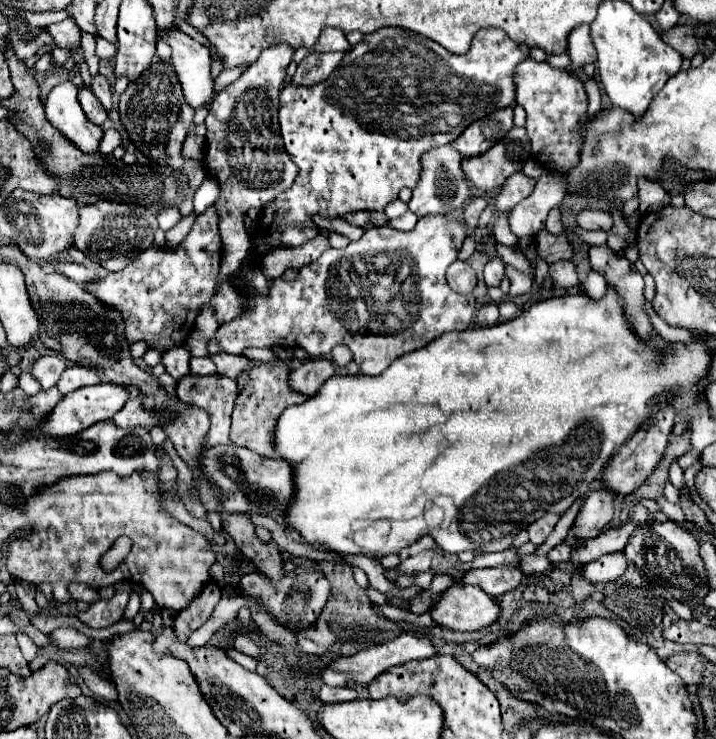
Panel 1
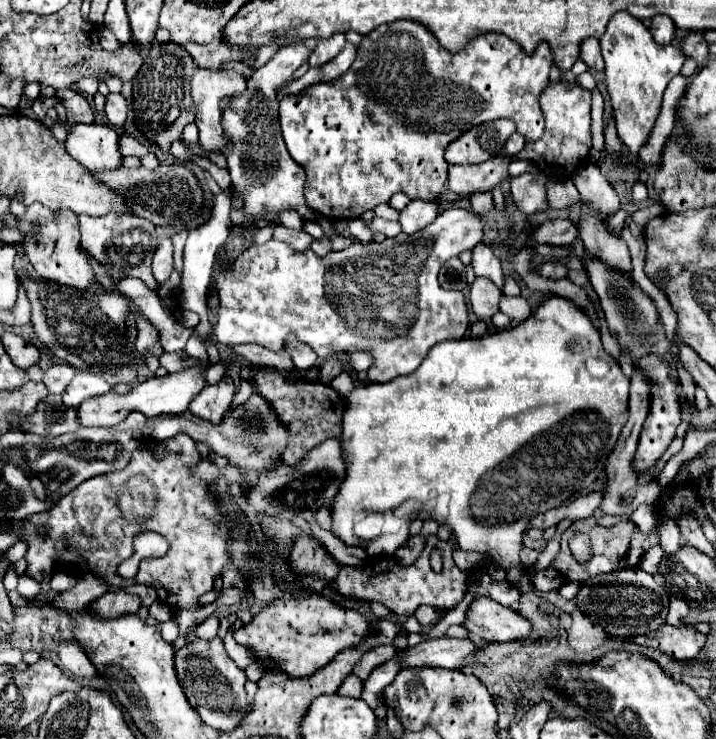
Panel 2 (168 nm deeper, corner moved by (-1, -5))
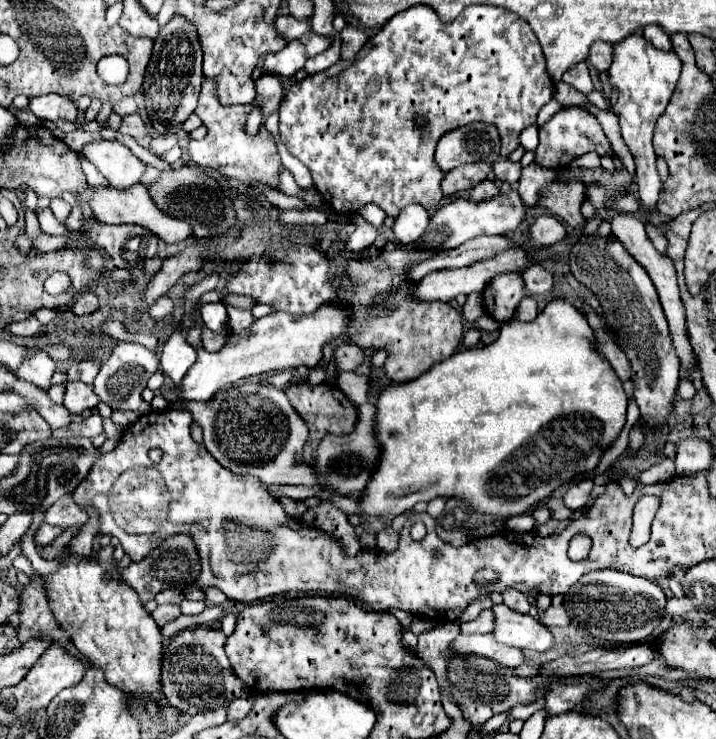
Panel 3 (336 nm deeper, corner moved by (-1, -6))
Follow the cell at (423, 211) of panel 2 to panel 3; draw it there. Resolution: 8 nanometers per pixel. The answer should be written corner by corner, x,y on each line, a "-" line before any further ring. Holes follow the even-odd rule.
418,204
406,206
394,224
394,234
396,234
398,242
400,244
416,242
424,234
428,220
430,220
428,212
422,206
418,206

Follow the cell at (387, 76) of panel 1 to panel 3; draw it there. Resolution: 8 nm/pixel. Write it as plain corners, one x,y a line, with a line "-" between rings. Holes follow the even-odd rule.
427,5
408,8
390,24
384,24
352,62
340,62
330,72
336,72
336,76
320,72
290,86
278,108
280,138
288,152
306,164
322,200
344,216
368,202
380,206
392,218
408,204
420,204
434,212
434,206
442,200
442,170
434,162
434,148
444,132
482,120
498,126
508,156
520,146
520,132
536,124
538,110
554,96
552,78
546,72
546,60
532,28
514,12
490,6
470,6
450,24
442,24
-
416,114
428,118
426,128
414,126

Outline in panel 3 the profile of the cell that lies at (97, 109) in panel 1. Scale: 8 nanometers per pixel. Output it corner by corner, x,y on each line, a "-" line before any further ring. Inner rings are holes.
46,94
46,96
32,96
28,98
28,108
42,120
68,120
74,122
78,116
78,108
64,96

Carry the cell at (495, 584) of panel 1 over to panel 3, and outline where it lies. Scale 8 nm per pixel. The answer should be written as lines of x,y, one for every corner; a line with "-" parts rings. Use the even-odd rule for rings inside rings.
510,588
510,590
506,590
502,596
504,596
504,604
506,604
508,608
516,610
516,612
526,614
526,612
530,612
530,608
532,608
528,596
522,594
522,592
518,592
518,590
512,590
512,588

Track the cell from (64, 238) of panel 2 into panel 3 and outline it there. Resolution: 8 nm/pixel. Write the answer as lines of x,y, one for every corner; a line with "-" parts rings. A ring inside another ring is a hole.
82,292
80,302
74,302
74,306
70,308
70,312
76,316
88,316
96,310
98,310
98,296
92,292

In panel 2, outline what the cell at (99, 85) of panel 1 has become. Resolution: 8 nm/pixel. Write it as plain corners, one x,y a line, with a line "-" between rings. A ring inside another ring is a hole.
108,93
106,95
106,119
110,121
110,125
122,127
126,121
126,113
128,113
126,99
120,93

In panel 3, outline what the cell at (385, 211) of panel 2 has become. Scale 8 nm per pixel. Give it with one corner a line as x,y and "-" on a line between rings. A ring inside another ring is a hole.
364,204
356,214
360,214
366,222
370,222
370,224
372,224
372,226
376,226
376,228
380,228
380,226
382,226
382,222
384,222
384,218
386,218
384,210
382,210
382,208
378,208
376,204

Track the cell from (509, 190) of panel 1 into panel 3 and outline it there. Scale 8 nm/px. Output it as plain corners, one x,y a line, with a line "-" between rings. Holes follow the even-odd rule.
536,162
522,168
522,176
518,180
518,192
524,200
524,204
534,208
536,202
538,202
540,190
544,188
544,184
550,184
552,180
556,180
556,172
548,170
548,168
542,168

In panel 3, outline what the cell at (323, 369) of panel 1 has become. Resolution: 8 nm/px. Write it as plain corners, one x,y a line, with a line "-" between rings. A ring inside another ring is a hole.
340,344
334,352
336,364
338,364
338,374
356,370
364,360
366,360
366,350
356,344

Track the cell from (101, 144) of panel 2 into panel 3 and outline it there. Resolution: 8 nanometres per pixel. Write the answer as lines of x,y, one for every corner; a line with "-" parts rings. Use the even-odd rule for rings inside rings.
118,140
90,142
84,146
84,154
118,190
138,184
146,172
146,164

